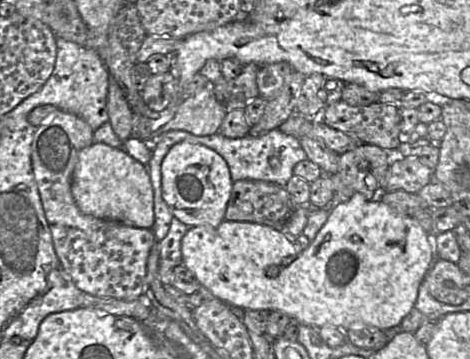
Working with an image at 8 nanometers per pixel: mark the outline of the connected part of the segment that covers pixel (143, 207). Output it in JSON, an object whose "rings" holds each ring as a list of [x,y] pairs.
{"rings":[[[92,143],[82,149],[73,171],[71,193],[86,215],[138,228],[152,228],[154,224],[153,188],[147,169],[122,148]]]}

